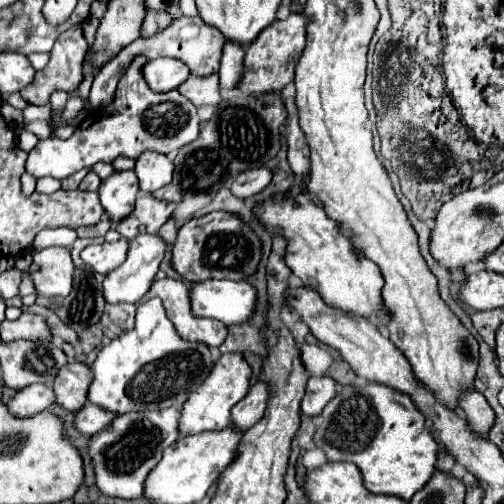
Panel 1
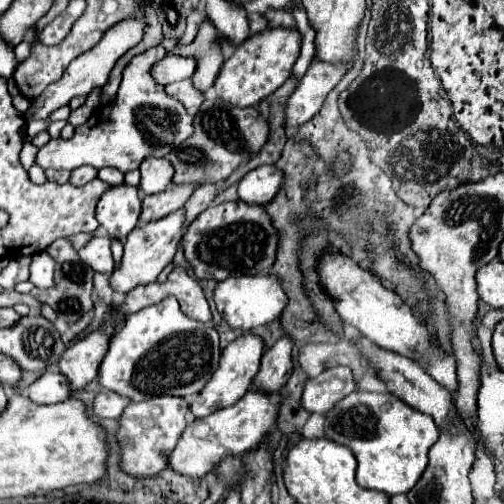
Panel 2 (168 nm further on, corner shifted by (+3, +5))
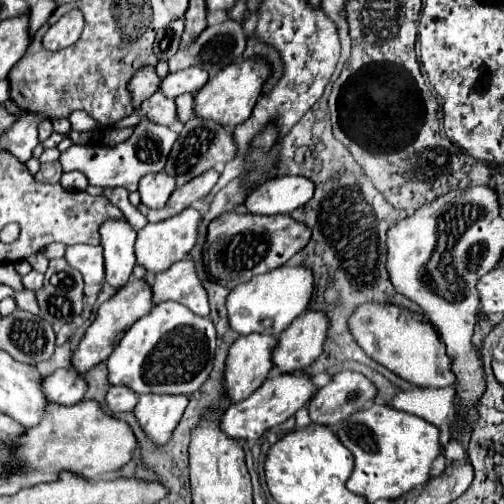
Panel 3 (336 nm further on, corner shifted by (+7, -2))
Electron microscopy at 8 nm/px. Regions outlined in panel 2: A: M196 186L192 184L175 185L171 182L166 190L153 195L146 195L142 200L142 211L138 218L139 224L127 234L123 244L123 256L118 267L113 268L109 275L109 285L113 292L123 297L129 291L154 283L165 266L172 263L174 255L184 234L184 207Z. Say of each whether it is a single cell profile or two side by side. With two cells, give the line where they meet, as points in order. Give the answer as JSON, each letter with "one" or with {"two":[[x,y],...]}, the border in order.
{"A":{"two":[[182,208],[170,212],[157,220],[139,223]]}}

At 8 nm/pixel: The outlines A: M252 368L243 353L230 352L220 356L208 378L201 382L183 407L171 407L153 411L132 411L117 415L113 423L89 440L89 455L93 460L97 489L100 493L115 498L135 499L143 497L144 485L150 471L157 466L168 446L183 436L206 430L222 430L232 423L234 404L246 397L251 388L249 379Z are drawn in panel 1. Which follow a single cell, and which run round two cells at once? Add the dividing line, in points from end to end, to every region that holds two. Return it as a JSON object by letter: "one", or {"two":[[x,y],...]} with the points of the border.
{"A":{"two":[[180,408],[178,428],[181,436]]}}

